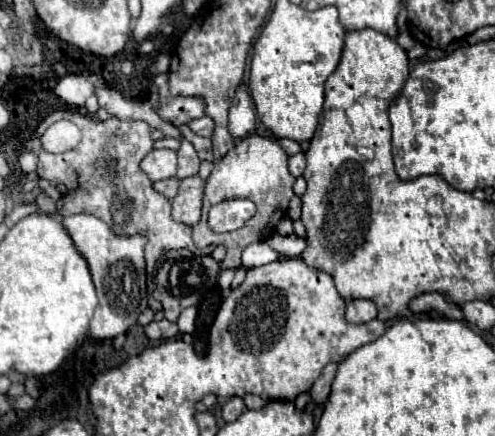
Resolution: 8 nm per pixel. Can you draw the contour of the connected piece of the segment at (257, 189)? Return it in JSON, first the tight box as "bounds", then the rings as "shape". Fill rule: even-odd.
{"bounds":[193,135,295,269],"shape":[[[247,135],[245,139],[237,141],[235,147],[215,165],[207,183],[205,183],[205,197],[203,197],[203,217],[197,225],[193,225],[193,241],[197,247],[207,247],[211,243],[227,245],[227,257],[223,259],[223,267],[233,269],[241,263],[241,253],[249,243],[265,241],[277,227],[279,219],[287,215],[289,201],[293,197],[293,183],[295,177],[289,173],[287,167],[289,153],[279,145],[277,139],[263,137],[263,135]],[[225,197],[247,197],[257,205],[257,213],[245,223],[245,227],[231,231],[231,233],[213,233],[207,225],[207,213],[213,205],[221,203]]]}

